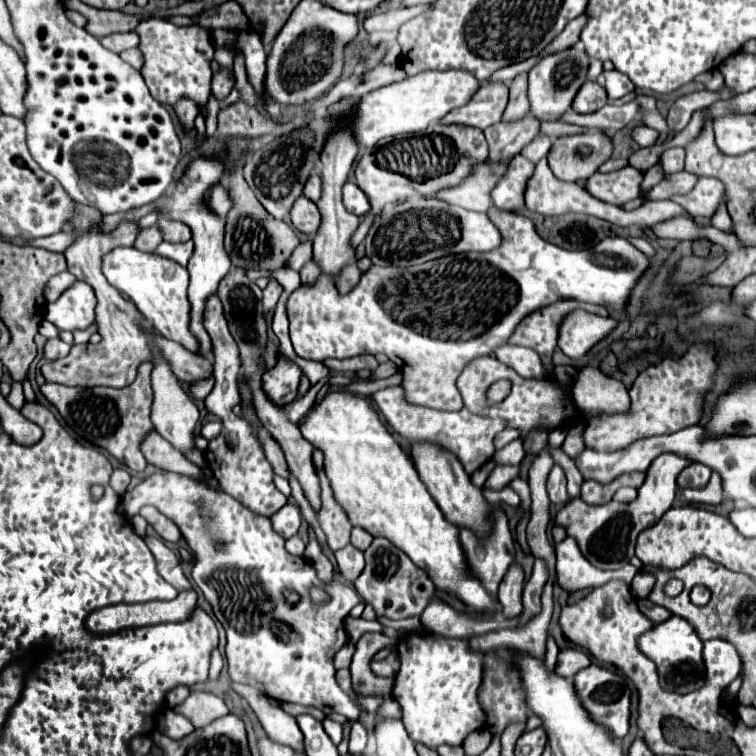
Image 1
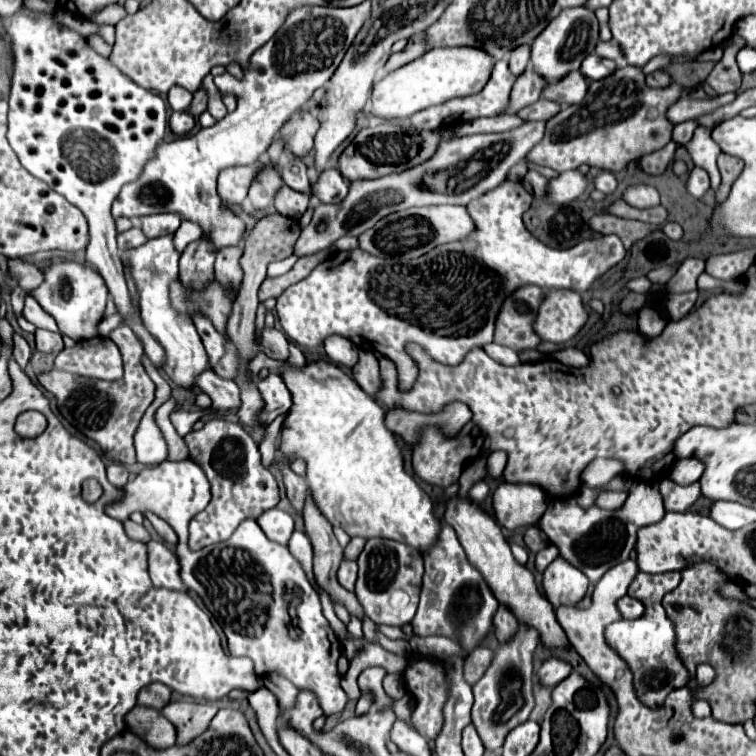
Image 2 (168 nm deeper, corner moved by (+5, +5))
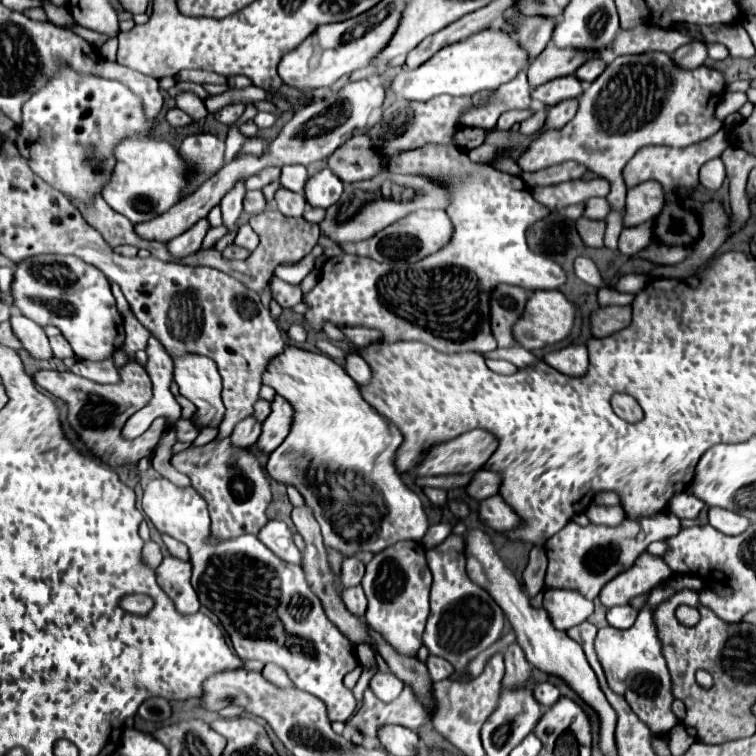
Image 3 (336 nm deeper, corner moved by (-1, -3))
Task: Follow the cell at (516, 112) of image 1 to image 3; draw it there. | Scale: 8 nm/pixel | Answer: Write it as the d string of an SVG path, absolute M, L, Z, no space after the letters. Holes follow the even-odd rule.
M520 17L518 19L518 45L528 53L528 59L538 57L552 37L552 19Z

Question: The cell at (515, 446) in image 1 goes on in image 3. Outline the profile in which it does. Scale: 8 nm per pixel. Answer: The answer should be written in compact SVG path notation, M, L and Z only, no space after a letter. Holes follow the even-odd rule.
M480 469L474 473L470 485L466 487L468 495L474 497L474 499L486 499L494 493L500 491L500 485L502 485L502 477L494 471L488 471L488 469Z

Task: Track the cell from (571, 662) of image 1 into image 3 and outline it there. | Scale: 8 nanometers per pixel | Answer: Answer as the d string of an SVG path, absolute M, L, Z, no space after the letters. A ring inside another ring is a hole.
M544 681L544 683L536 685L536 699L540 699L540 703L544 707L550 707L552 703L556 703L558 697L560 697L560 691L558 691L558 687L554 683Z

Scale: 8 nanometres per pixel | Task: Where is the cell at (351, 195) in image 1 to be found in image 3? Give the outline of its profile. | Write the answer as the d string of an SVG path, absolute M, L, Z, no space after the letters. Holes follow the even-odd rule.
M324 169L308 179L304 195L312 207L328 209L342 195L342 181L330 169Z

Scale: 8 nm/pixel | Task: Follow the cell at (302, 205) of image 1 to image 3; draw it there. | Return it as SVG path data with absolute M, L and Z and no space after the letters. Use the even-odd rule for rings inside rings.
M280 187L274 195L278 203L278 211L286 217L302 217L306 211L306 197L302 193L292 193L284 187Z

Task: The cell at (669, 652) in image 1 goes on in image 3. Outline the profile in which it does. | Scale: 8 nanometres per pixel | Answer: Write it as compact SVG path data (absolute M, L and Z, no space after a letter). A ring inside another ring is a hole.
M680 575L678 579L668 579L650 591L644 607L638 613L636 623L630 629L604 627L598 631L598 637L596 637L598 659L602 663L610 689L628 699L632 711L650 727L654 735L666 735L678 723L678 717L672 713L672 701L674 701L672 679L664 661L662 641L658 637L658 627L654 623L654 611L676 591L682 591L682 589L700 591L702 587L704 587L702 579L694 575ZM614 633L616 633L616 639L614 639Z

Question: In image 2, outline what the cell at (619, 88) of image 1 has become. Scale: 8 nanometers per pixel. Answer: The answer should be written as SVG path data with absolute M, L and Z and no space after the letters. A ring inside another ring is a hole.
M588 55L584 61L582 61L582 67L580 67L580 73L588 79L604 79L606 75L610 75L612 71L616 69L616 63L612 59L600 59L598 55Z

